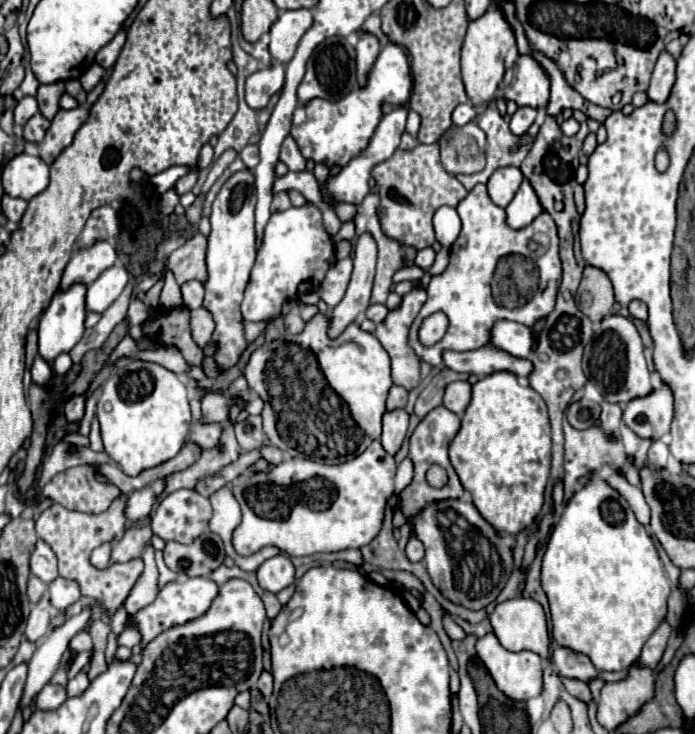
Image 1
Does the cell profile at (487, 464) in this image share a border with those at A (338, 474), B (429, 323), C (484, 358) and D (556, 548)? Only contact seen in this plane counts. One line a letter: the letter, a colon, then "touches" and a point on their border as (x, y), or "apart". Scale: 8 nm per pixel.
A: apart
B: apart
C: touches (503, 370)
D: apart

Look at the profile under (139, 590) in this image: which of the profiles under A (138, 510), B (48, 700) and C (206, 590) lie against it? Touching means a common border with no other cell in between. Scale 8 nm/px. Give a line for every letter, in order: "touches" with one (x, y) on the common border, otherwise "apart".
A: apart
B: apart
C: touches (146, 605)

